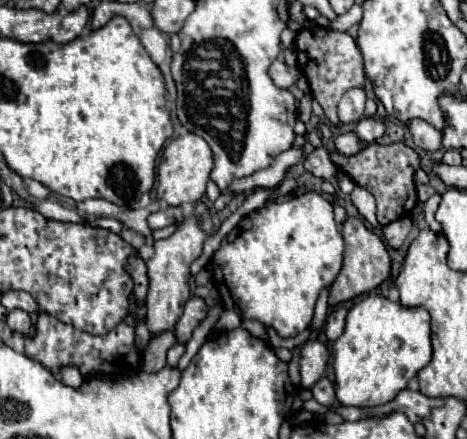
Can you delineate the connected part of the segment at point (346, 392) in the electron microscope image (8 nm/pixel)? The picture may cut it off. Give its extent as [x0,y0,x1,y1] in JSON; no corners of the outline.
[332,296,430,406]

